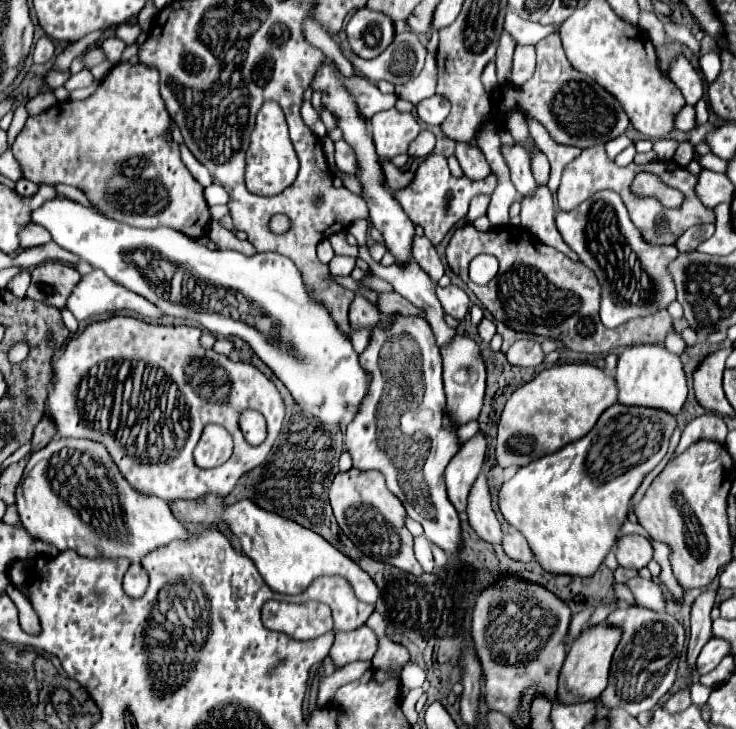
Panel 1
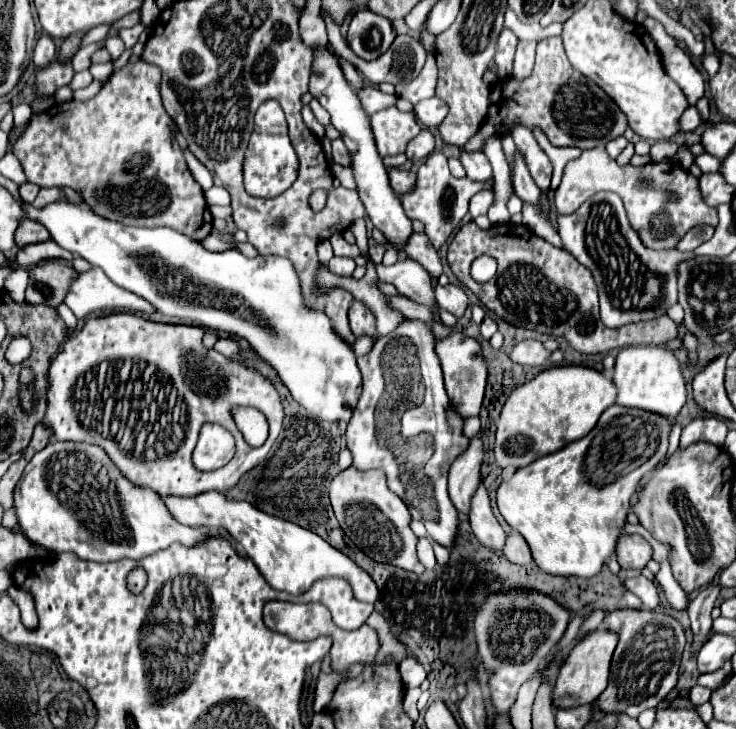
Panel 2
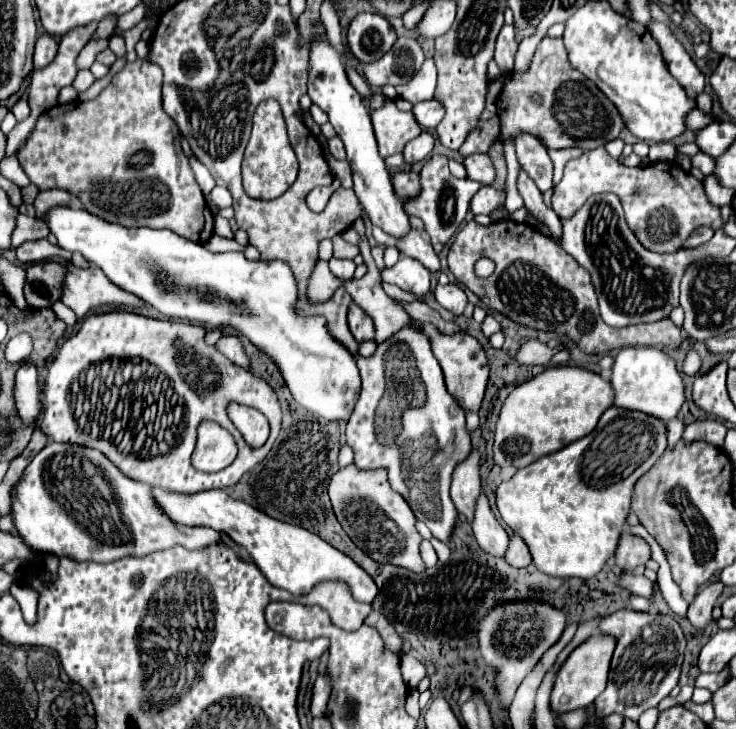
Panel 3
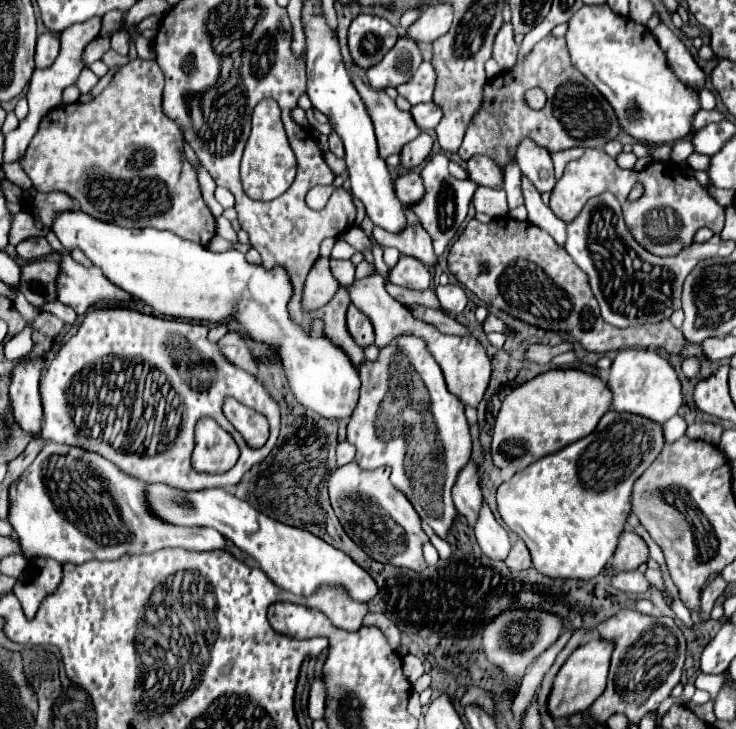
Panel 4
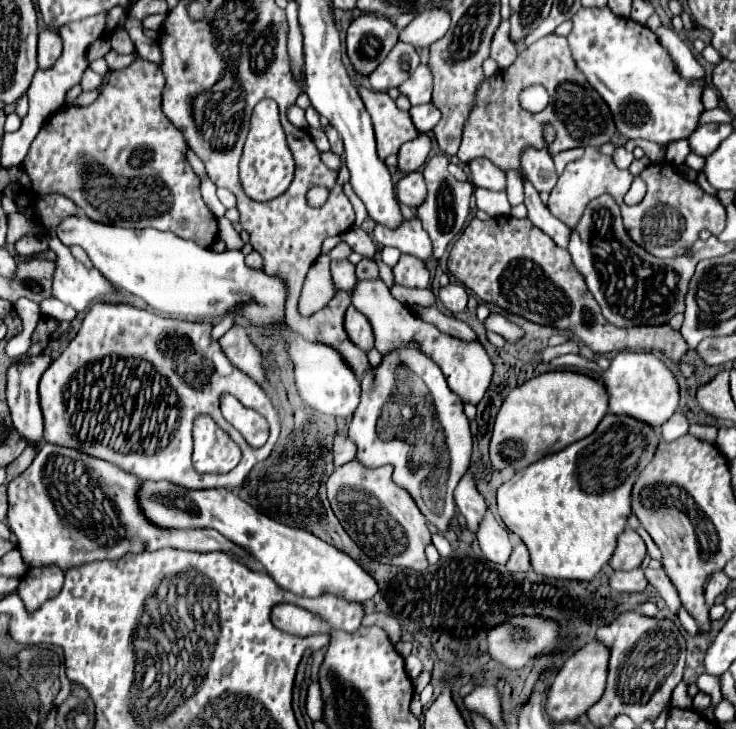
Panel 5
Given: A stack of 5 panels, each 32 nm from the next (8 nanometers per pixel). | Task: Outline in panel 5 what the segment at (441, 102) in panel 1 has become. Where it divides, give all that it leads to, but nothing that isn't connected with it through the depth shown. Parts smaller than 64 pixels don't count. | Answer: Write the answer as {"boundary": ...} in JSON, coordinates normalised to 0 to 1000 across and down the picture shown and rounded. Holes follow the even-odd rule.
{"boundary":[[[584,140],[584,143],[560,145],[557,159],[560,159],[560,167],[568,176],[568,181],[584,181],[598,165],[598,151]]]}

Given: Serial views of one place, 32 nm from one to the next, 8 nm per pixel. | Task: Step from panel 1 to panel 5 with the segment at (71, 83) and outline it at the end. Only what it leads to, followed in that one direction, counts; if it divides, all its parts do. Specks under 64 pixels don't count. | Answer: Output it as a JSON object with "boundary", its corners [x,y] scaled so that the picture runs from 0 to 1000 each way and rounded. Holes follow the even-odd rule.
{"boundary":[[[120,93],[120,96],[114,99],[111,110],[109,110],[109,118],[111,118],[111,123],[114,123],[114,126],[120,126],[120,123],[128,123],[128,121],[133,121],[133,118],[136,118],[136,112],[139,112],[139,104],[128,102],[128,99]]]}

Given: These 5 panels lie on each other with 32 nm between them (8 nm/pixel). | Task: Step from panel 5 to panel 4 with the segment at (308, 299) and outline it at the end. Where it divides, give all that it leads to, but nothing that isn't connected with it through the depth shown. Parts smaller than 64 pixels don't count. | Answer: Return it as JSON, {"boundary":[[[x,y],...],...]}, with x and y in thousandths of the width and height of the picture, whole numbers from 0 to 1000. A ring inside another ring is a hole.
{"boundary":[[[432,354],[413,392],[413,422],[427,425],[440,420],[457,403],[457,398],[459,398],[459,384],[451,379],[446,357]]]}

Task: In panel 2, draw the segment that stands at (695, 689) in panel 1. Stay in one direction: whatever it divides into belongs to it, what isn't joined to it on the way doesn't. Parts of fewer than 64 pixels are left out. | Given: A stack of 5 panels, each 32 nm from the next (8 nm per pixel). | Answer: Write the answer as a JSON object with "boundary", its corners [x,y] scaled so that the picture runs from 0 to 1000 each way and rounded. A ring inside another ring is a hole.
{"boundary":[[[946,938],[943,944],[938,944],[938,963],[940,963],[943,968],[951,968],[951,966],[957,966],[957,963],[965,960],[965,952],[967,952],[965,944],[957,944],[957,941]]]}

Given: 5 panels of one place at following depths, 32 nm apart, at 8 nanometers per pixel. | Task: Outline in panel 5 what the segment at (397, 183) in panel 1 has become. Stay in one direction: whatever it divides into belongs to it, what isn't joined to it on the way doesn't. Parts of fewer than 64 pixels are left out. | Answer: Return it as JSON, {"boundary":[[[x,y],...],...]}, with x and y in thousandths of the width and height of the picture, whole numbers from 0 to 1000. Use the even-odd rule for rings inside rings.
{"boundary":[[[557,236],[552,241],[546,241],[538,252],[538,269],[546,280],[565,285],[576,277],[579,272],[579,252],[571,236]]]}

